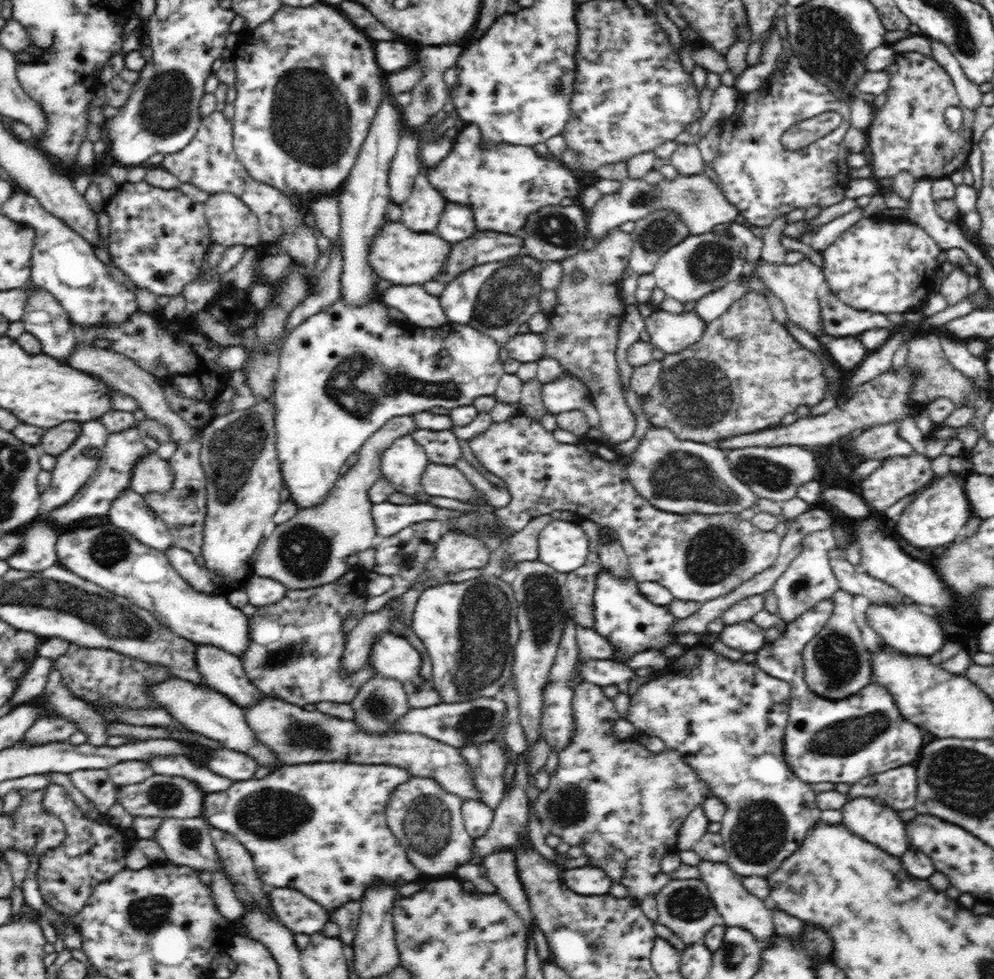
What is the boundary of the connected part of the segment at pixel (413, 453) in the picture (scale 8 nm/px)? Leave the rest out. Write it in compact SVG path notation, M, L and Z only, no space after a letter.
M404 435L390 444L380 456L380 471L394 485L397 492L417 499L424 492L421 485L422 473L429 465L425 450L412 435Z

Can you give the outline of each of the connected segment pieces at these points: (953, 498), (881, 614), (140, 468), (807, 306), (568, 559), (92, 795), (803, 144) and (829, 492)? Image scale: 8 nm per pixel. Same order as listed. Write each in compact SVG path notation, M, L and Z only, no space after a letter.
M951 471L917 492L916 498L902 512L896 522L896 532L908 544L920 550L934 550L953 544L960 538L968 520L974 516L964 489L964 478Z
M908 599L901 603L892 605L890 603L872 603L866 610L866 624L879 636L884 639L884 644L890 646L892 650L900 653L906 653L912 656L924 656L930 658L940 649L947 641L942 626L920 612L918 604L910 602Z
M149 451L134 464L130 486L132 491L142 496L148 493L168 493L173 488L171 466L155 451Z
M760 258L755 264L752 274L762 280L768 290L781 300L788 313L789 320L807 330L822 343L826 341L826 336L821 327L820 302L816 292L820 288L820 284L824 284L825 276L822 269L812 264L812 261L808 258L802 259L796 264L784 263L781 265L775 265Z
M553 520L540 532L537 560L556 572L576 571L586 564L588 554L588 537L575 521Z
M106 769L78 770L72 772L70 778L74 786L95 804L101 814L108 814L108 809L115 802L117 785L110 779Z
M822 112L822 114L814 116L814 118L808 118L808 120L802 120L802 122L790 126L782 134L780 142L784 149L788 151L803 150L843 125L843 116L840 116L838 112Z
M826 488L821 490L821 499L828 501L834 508L852 520L868 519L873 515L872 510L863 498L844 488Z

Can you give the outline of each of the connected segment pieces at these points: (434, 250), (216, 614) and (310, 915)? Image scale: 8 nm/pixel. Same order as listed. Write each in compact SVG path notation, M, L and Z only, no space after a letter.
M391 221L384 224L372 239L369 248L369 267L379 280L388 280L394 285L422 285L432 279L439 280L442 264L452 250L452 244L442 240L437 233L414 232L401 222Z
M98 526L98 528L80 528L77 530L63 530L59 532L56 543L56 555L59 565L69 572L76 574L98 586L128 598L132 604L149 610L158 623L170 629L172 633L197 645L212 645L222 648L236 656L243 655L250 643L250 620L242 613L240 608L232 606L226 597L226 593L216 596L208 596L192 588L180 574L176 572L168 561L166 554L140 543L128 532L116 528L116 526Z
M276 888L269 894L271 908L280 922L295 934L307 934L321 932L326 922L331 920L330 912L320 906L315 900L308 898L304 893L294 888Z

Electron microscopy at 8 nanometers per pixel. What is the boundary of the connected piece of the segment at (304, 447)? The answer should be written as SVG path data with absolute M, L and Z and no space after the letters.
M338 299L287 334L280 352L275 378L277 388L272 401L280 472L284 486L290 490L290 500L299 510L324 504L334 483L341 477L340 468L348 456L356 454L388 420L396 416L414 416L434 406L448 410L470 406L479 396L495 394L505 370L500 345L493 338L466 324L448 322L436 328L406 326L404 344L390 344L394 336L390 332L394 330L392 326L382 302L354 307Z

